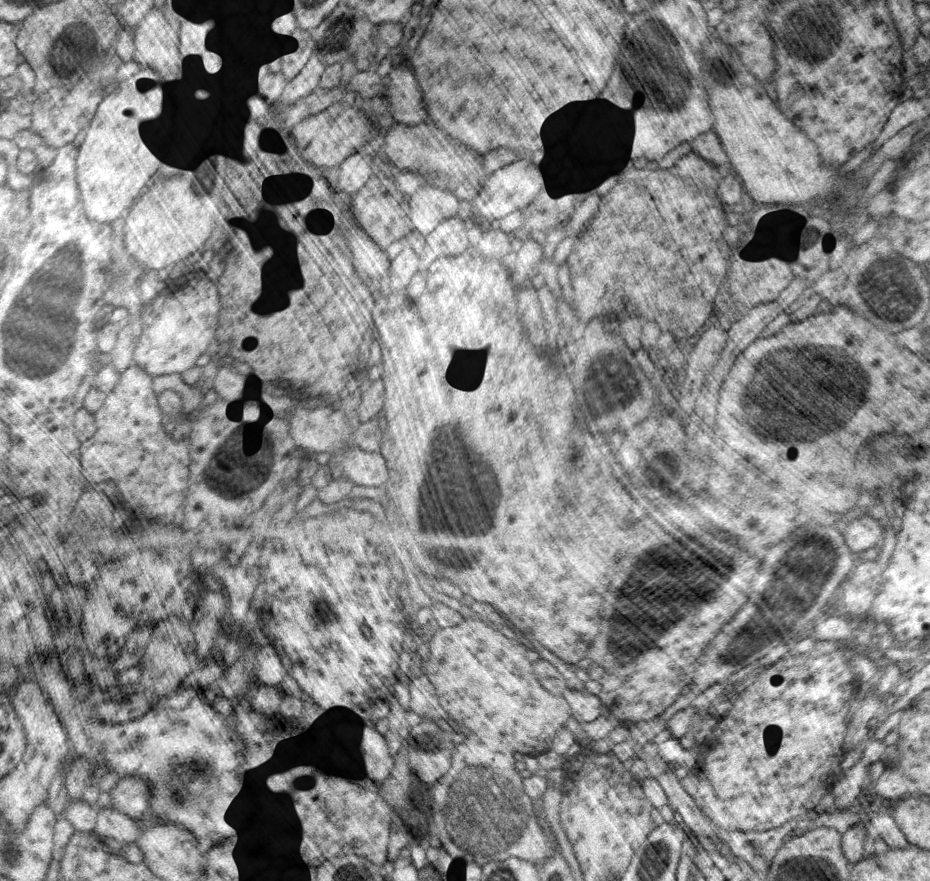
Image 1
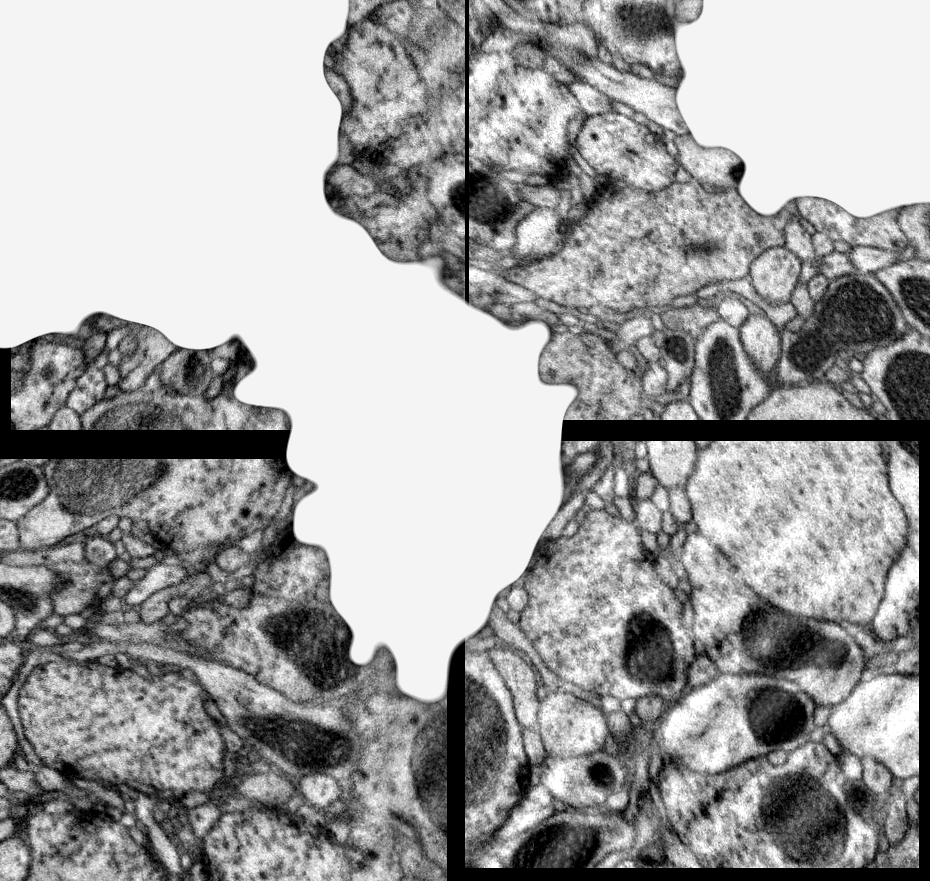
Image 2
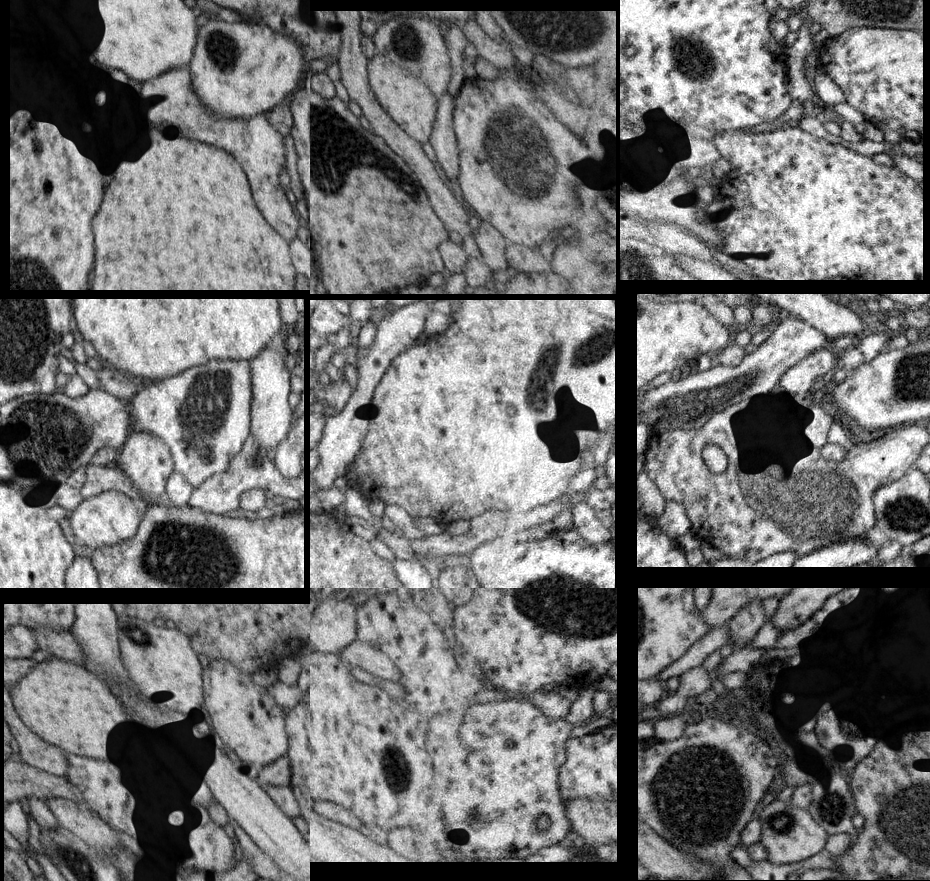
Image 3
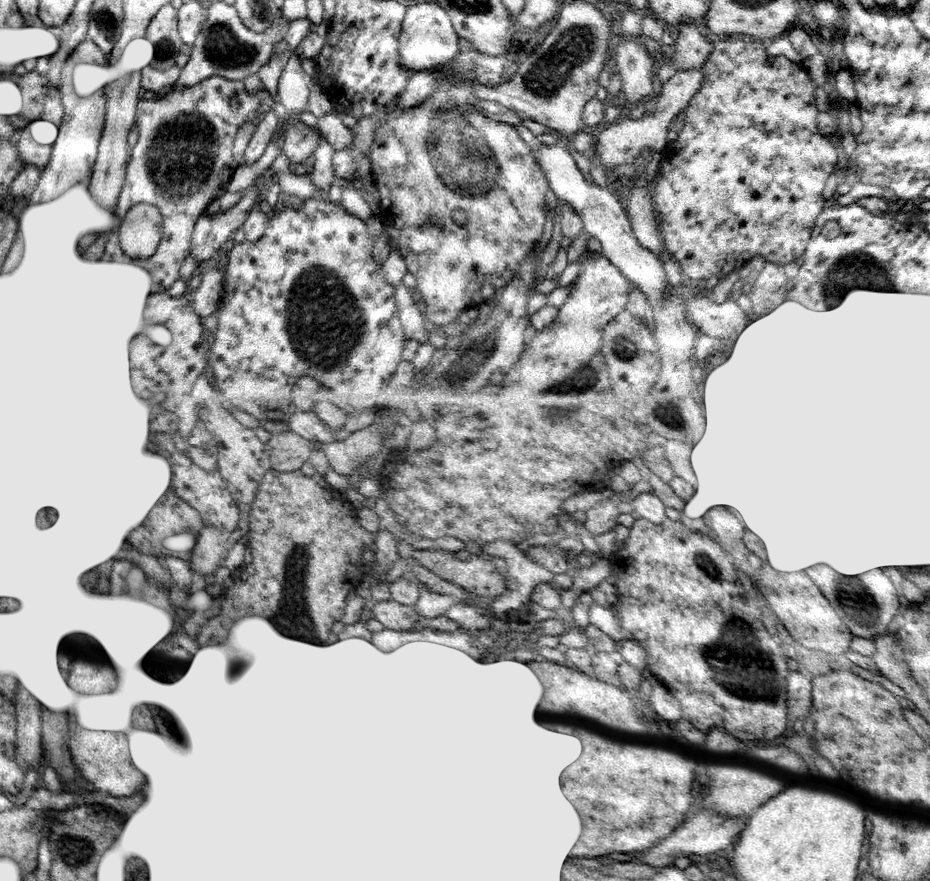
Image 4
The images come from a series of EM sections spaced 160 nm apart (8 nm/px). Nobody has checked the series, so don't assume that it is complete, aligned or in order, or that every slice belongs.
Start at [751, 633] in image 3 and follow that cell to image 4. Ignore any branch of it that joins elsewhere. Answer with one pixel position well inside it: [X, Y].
[299, 141]

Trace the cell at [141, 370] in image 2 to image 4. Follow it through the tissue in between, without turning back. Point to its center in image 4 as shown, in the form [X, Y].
[427, 36]

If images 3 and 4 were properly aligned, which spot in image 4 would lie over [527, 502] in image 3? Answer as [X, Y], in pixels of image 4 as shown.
[423, 391]

